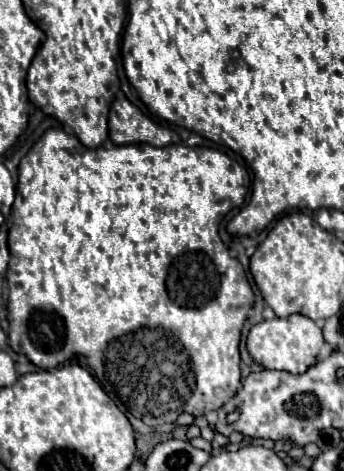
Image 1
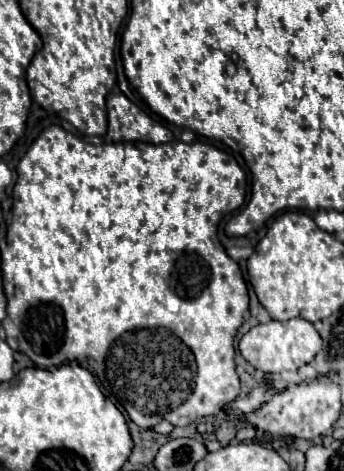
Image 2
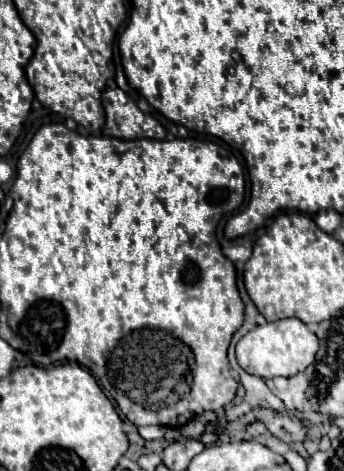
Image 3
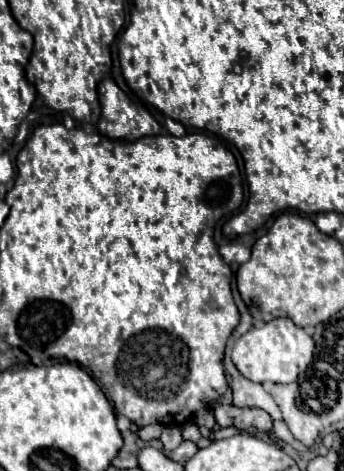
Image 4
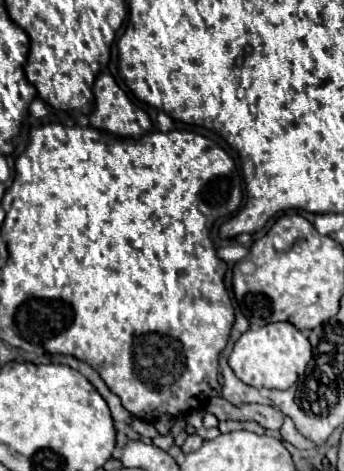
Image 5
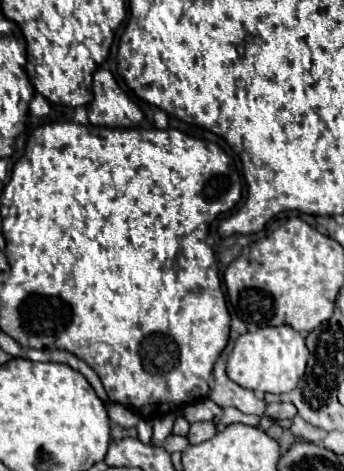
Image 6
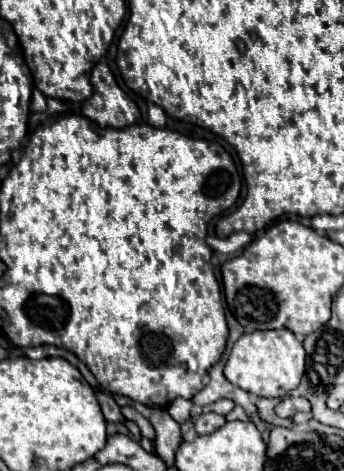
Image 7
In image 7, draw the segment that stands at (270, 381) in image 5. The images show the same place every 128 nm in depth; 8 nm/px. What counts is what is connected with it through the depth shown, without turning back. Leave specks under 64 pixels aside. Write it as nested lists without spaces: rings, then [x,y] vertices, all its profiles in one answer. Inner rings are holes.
[[[256,330],[250,334],[244,334],[232,348],[226,366],[224,376],[238,388],[244,388],[250,394],[262,396],[262,398],[284,398],[288,396],[302,380],[304,376],[304,364],[306,364],[306,352],[300,340],[286,330]]]

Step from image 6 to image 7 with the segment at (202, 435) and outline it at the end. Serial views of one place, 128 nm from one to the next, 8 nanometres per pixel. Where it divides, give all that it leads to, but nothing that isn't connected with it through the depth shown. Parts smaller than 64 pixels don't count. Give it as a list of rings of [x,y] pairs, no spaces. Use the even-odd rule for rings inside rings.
[[[208,412],[208,414],[200,414],[194,422],[194,428],[196,428],[196,434],[212,434],[216,428],[224,426],[226,418],[216,414],[216,412]]]

